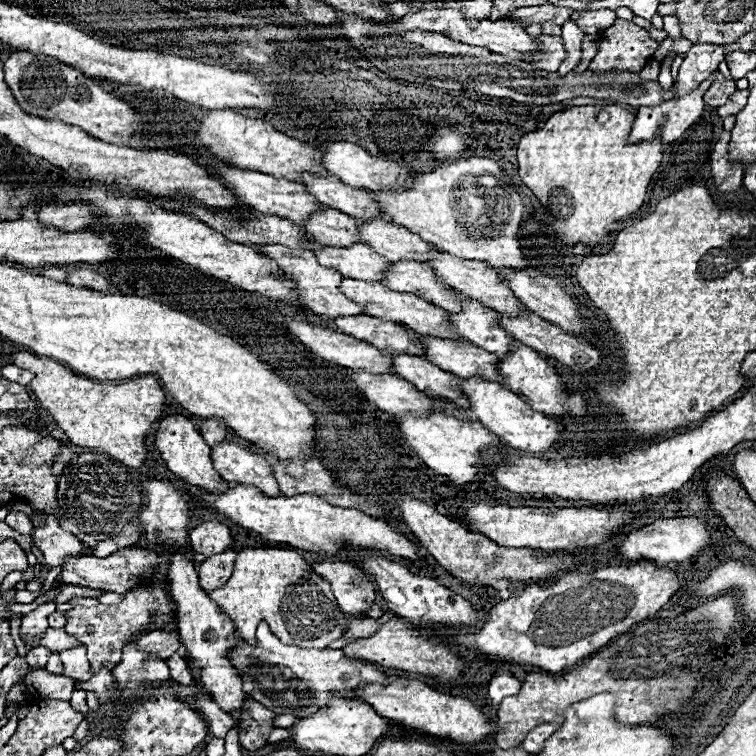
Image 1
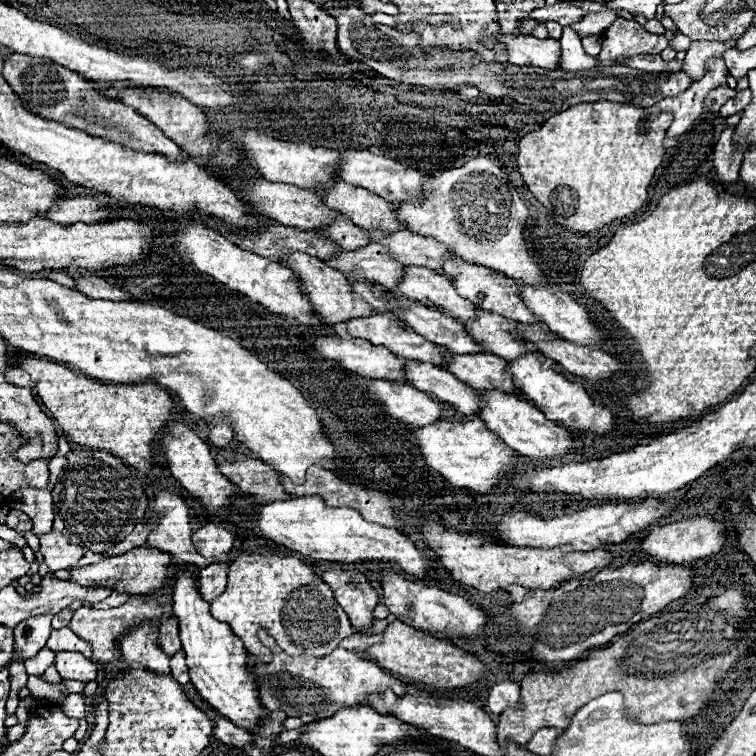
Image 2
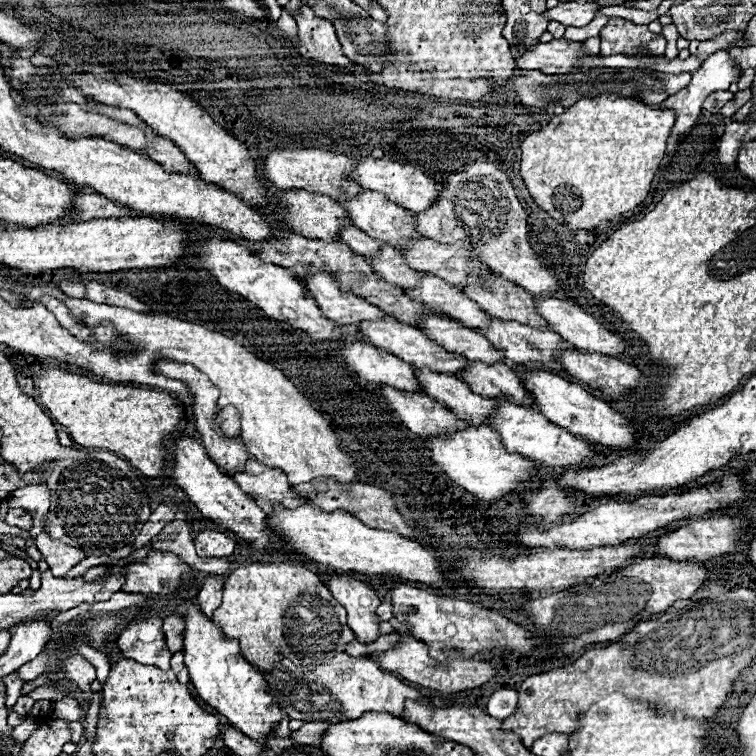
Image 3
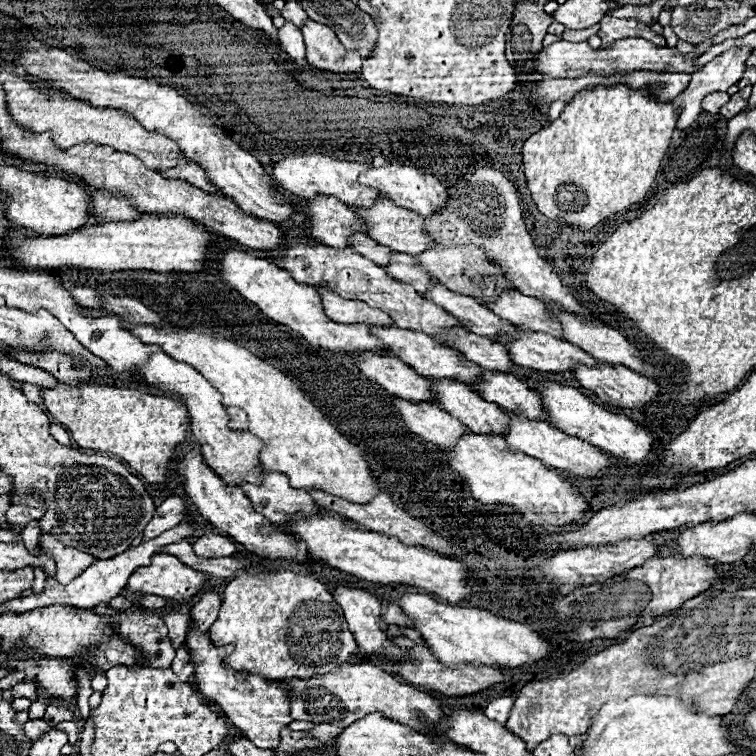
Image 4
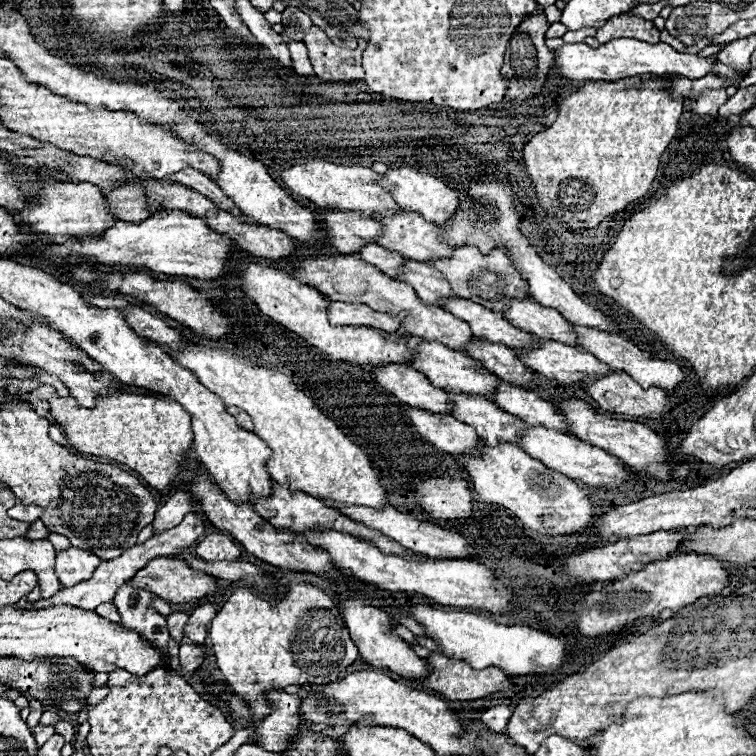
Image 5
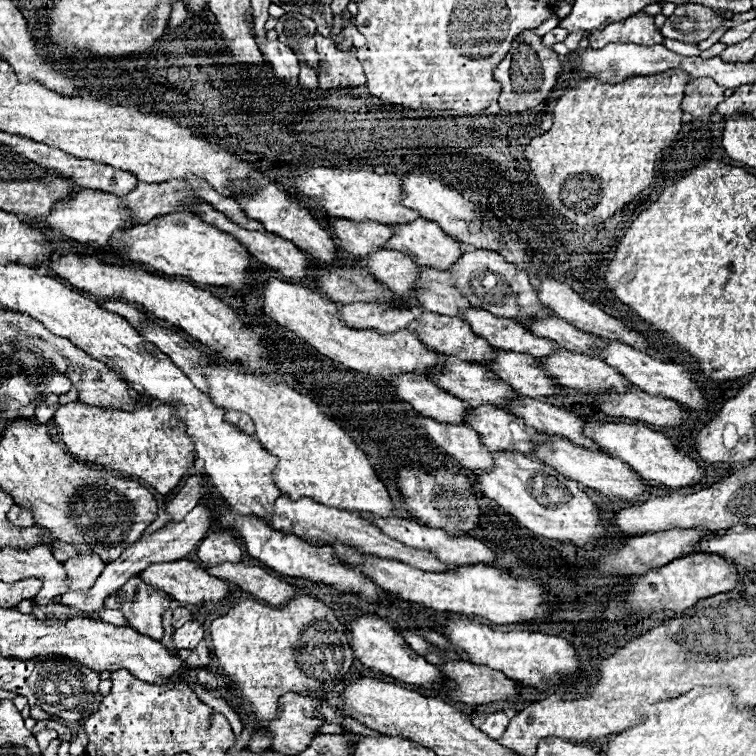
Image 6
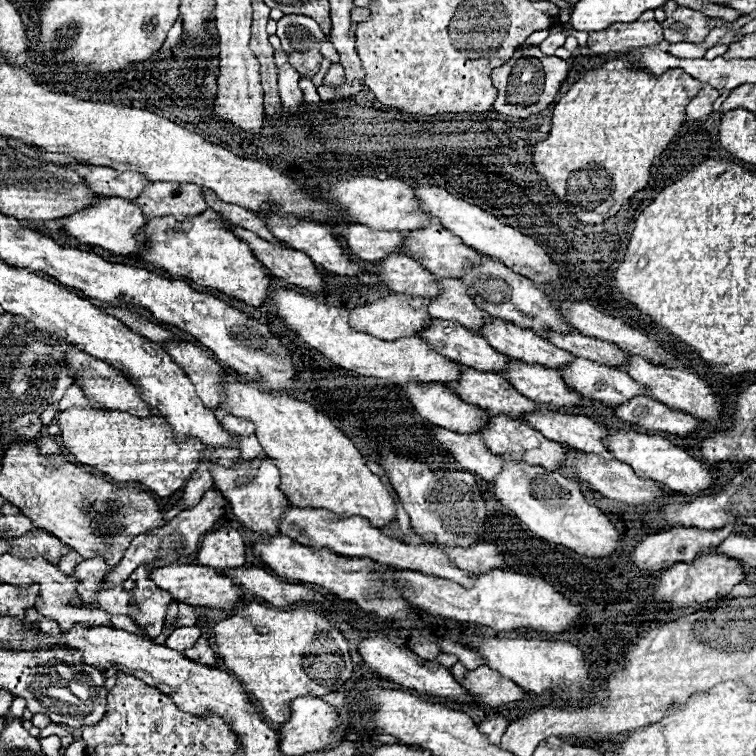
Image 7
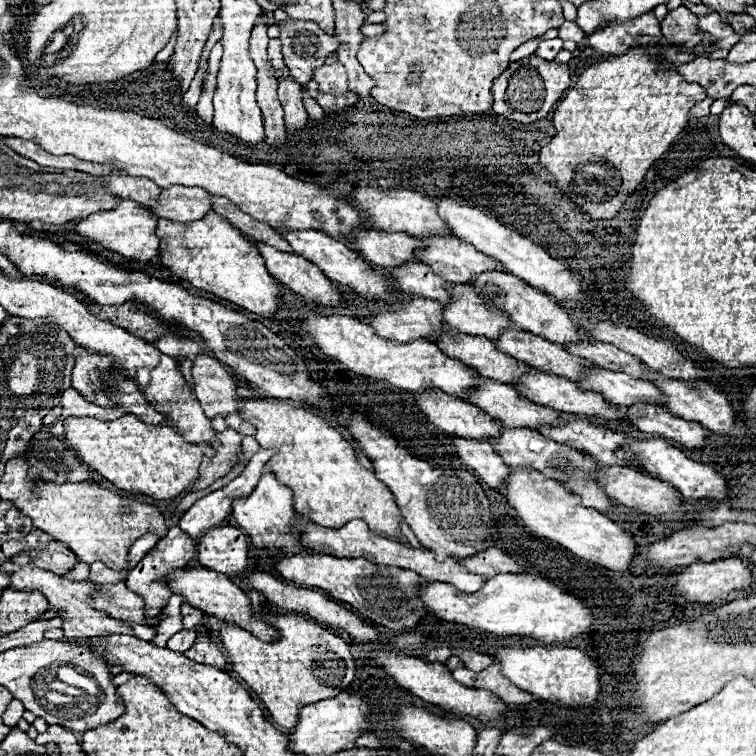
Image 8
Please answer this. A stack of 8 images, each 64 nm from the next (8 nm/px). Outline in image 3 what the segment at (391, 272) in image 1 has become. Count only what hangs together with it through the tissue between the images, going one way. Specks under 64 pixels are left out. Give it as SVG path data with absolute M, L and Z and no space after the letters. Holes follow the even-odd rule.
M418 272L418 276L420 284L416 288L406 288L412 300L418 300L440 314L446 314L468 328L484 328L484 324L488 324L488 314L474 300L464 296L460 288L430 272Z

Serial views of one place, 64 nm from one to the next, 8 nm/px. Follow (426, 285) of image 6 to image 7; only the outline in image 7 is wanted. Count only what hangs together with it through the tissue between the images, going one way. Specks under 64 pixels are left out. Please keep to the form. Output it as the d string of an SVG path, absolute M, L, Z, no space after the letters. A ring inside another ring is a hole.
M436 278L436 284L440 286L440 294L430 300L428 314L458 322L476 332L476 328L480 328L480 320L488 314L474 304L474 300L466 294L464 284L458 278Z

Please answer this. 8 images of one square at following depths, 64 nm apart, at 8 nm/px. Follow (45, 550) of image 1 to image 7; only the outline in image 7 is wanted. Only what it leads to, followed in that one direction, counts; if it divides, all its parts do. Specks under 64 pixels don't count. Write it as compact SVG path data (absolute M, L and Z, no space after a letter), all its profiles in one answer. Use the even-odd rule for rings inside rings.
M100 556L88 558L74 568L72 576L78 582L78 594L82 596L82 600L88 600L88 602L94 600L94 590L98 588L100 580L104 580L104 576L108 574L108 568L110 566Z

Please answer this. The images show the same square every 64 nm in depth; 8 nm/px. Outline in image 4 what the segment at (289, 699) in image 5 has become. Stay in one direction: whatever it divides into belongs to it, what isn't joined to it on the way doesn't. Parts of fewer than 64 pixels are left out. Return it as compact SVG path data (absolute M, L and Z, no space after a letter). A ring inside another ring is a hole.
M192 622L188 628L186 646L190 650L190 664L194 666L194 678L198 684L198 690L204 698L220 706L220 710L226 714L230 724L234 724L252 744L258 748L274 750L280 742L280 730L292 722L290 718L290 704L288 696L282 688L266 682L260 676L246 674L246 672L234 672L224 664L224 658L234 650L232 646L216 646L208 632L200 632L200 628Z

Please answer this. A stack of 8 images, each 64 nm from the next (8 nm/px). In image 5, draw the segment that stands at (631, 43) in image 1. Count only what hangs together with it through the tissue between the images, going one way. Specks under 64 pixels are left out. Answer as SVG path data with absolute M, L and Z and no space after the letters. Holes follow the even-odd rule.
M616 16L608 18L602 28L598 28L596 38L600 44L620 38L620 36L632 36L636 40L648 40L648 42L660 42L660 30L654 26L654 22L644 20L640 16Z

